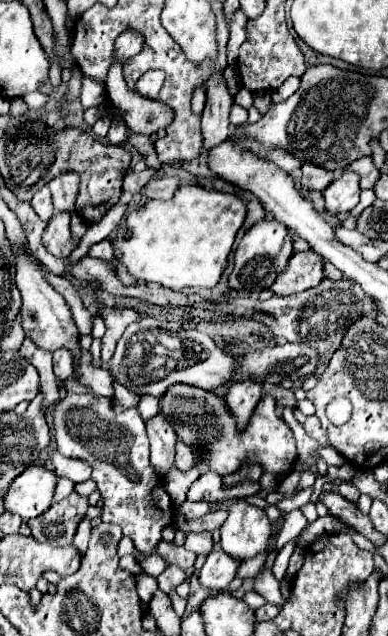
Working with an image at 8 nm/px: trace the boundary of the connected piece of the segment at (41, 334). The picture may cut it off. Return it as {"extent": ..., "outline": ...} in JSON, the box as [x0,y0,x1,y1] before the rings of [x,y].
{"extent":[17,251,79,353],"outline":[[[17,251],[17,287],[21,291],[23,297],[23,329],[25,333],[43,349],[47,351],[55,351],[59,347],[67,347],[71,353],[77,353],[79,349],[79,333],[77,327],[71,319],[71,311],[69,305],[65,303],[65,299],[43,279],[41,275],[41,265],[35,259],[35,255]]]}

